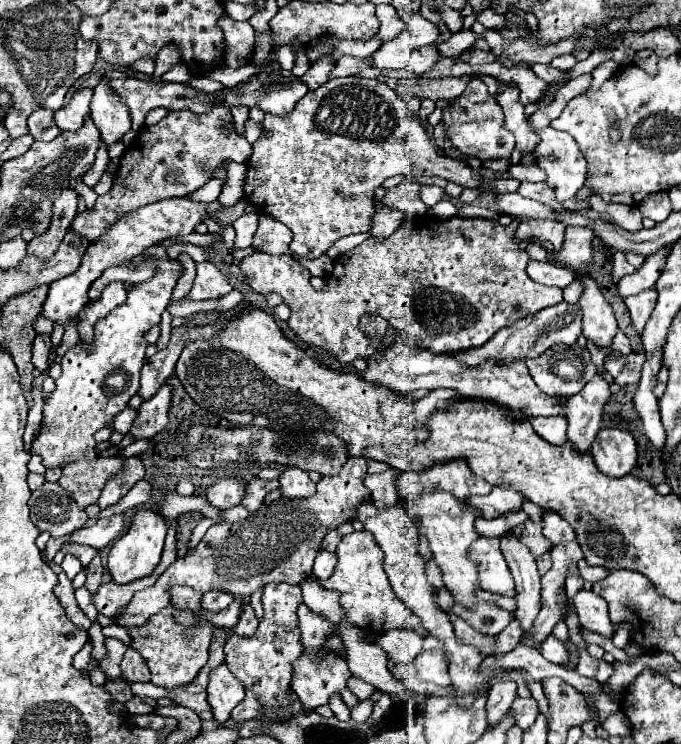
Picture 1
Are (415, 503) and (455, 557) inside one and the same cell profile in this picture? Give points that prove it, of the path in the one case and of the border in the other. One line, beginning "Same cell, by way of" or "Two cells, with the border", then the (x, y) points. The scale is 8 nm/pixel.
Same cell, by way of (443, 517), (451, 549)

